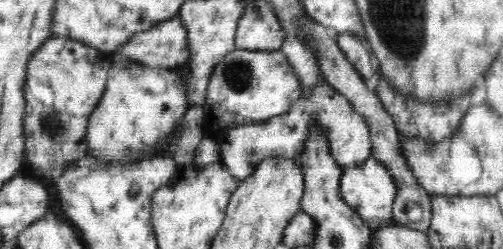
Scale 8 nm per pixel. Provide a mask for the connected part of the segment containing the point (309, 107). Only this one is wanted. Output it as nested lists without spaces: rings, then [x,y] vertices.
[[[324,80],[321,81],[321,83],[317,83],[307,95],[301,96],[297,101],[291,104],[287,113],[283,113],[283,115],[277,117],[270,117],[269,120],[259,123],[234,126],[221,132],[219,135],[221,140],[221,163],[228,168],[233,176],[244,180],[255,171],[255,168],[265,158],[283,157],[287,159],[298,159],[311,126],[319,126],[319,128],[325,132],[327,142],[329,142],[329,153],[343,169],[353,169],[353,167],[363,163],[363,161],[369,159],[372,155],[370,131],[368,130],[365,118],[353,109],[350,101],[341,92],[337,91]]]

